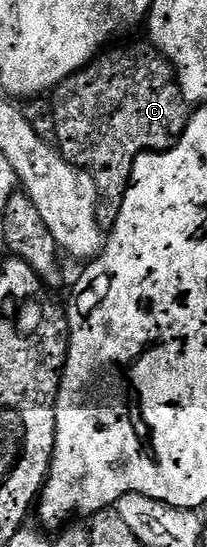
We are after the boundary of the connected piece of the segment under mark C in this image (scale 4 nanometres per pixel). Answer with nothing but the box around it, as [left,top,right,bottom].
[52,43,188,231]

